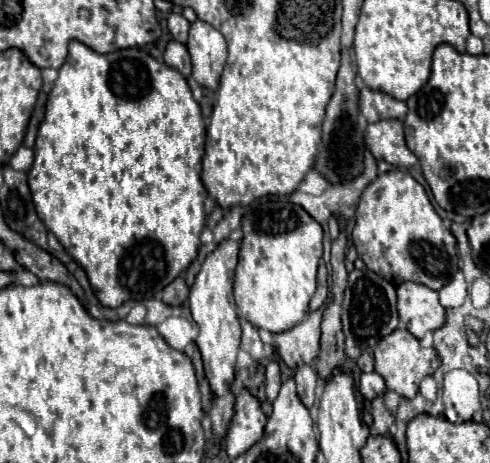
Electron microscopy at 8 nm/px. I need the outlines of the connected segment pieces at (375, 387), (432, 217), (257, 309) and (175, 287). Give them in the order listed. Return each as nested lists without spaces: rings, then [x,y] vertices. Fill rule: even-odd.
[[[370,372],[370,374],[362,374],[360,376],[360,392],[366,400],[374,400],[378,396],[382,396],[386,392],[386,384],[384,384],[384,378],[376,372]]]
[[[390,170],[380,174],[362,192],[356,208],[356,224],[352,242],[364,264],[378,276],[400,284],[406,280],[420,282],[432,290],[440,290],[458,270],[456,248],[444,244],[446,228],[436,214],[426,190],[406,170]]]
[[[266,196],[248,208],[242,218],[242,230],[244,240],[234,276],[234,300],[238,316],[246,318],[256,328],[284,332],[304,318],[308,312],[308,302],[316,290],[316,270],[322,258],[322,226],[302,206],[288,202],[286,196]]]
[[[178,276],[172,284],[168,284],[162,292],[162,300],[170,306],[178,306],[178,304],[184,304],[188,300],[188,286],[184,282],[182,276]]]

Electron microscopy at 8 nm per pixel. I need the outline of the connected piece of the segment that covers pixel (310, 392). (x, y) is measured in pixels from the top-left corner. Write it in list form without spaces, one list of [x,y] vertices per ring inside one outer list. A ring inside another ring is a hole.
[[[302,364],[296,368],[296,374],[294,374],[294,380],[298,384],[298,396],[302,400],[302,404],[306,408],[312,408],[314,406],[314,398],[316,398],[316,372]]]

